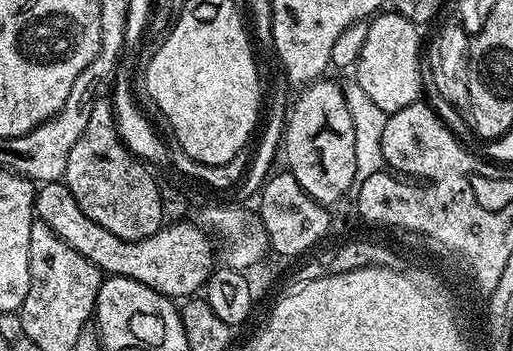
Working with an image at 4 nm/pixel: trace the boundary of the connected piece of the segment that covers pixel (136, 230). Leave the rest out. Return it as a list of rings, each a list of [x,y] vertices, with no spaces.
[[[98,98],[89,109],[91,118],[83,134],[79,134],[79,142],[71,146],[63,182],[91,222],[111,230],[120,240],[147,238],[163,226],[157,180],[121,140],[112,99]]]

